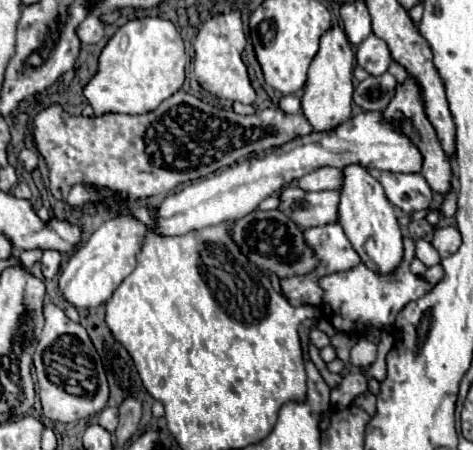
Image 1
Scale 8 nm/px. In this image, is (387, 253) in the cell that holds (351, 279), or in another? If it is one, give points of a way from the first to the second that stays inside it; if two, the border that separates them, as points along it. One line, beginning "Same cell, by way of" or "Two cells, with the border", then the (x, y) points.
Two cells, with the border (361, 261), (368, 268), (374, 270), (374, 272), (381, 272), (382, 274), (393, 272), (402, 261), (404, 255), (403, 243), (405, 238)

